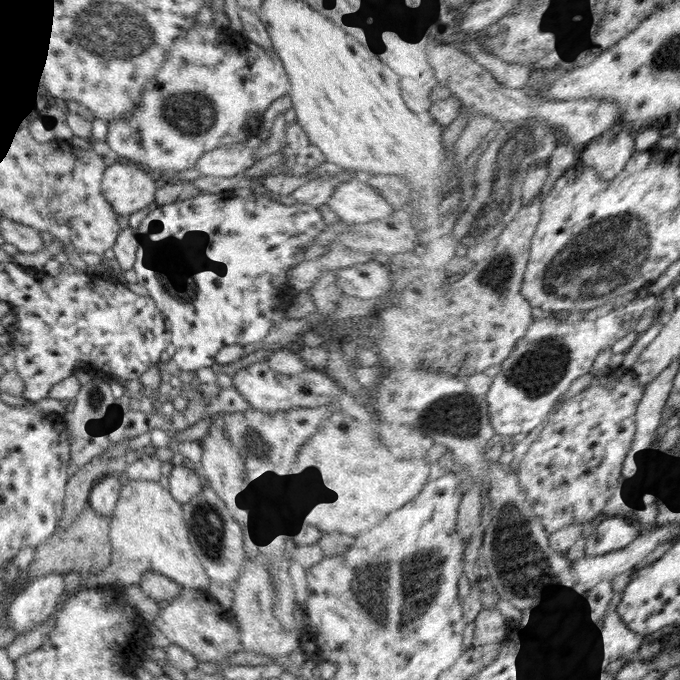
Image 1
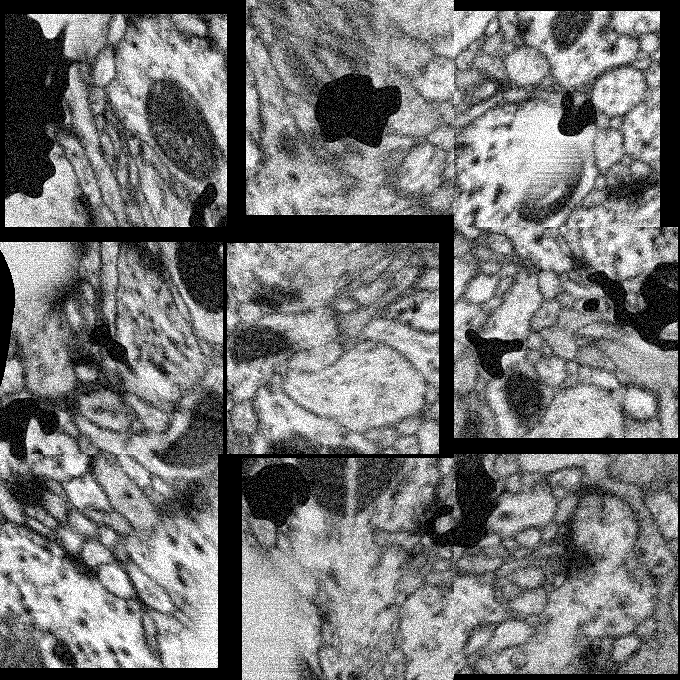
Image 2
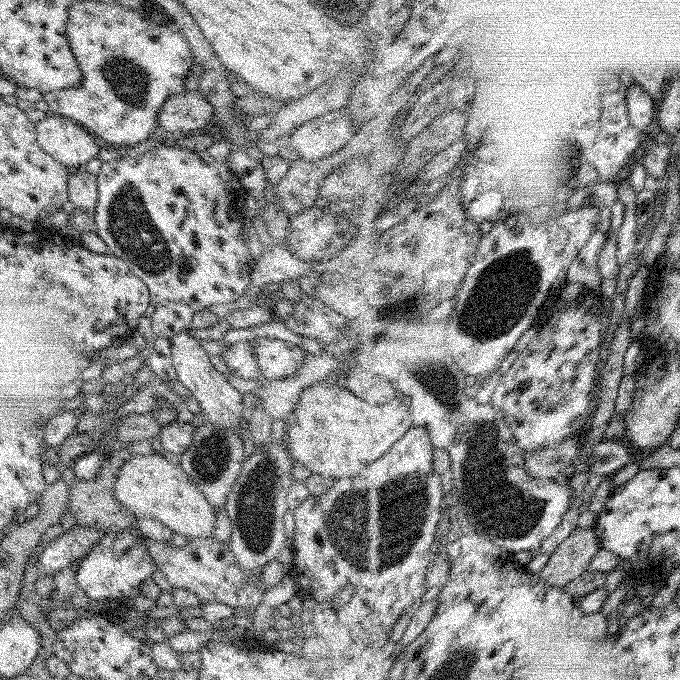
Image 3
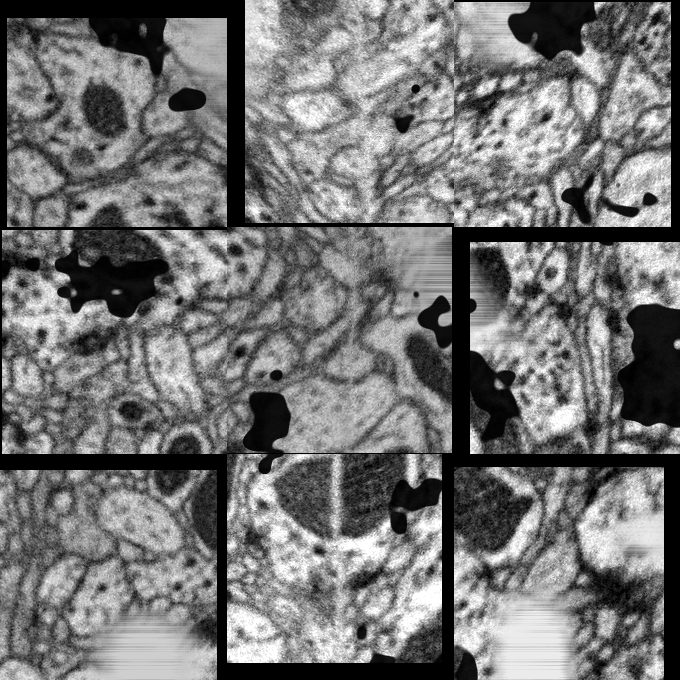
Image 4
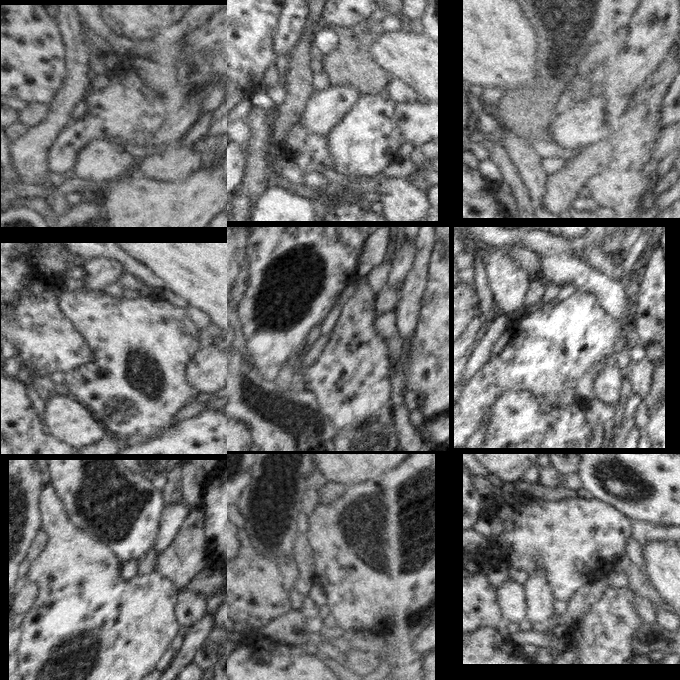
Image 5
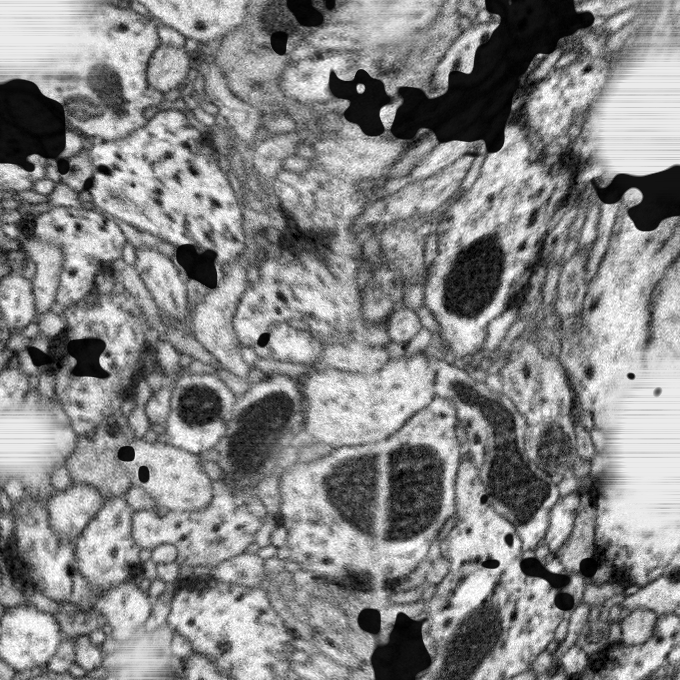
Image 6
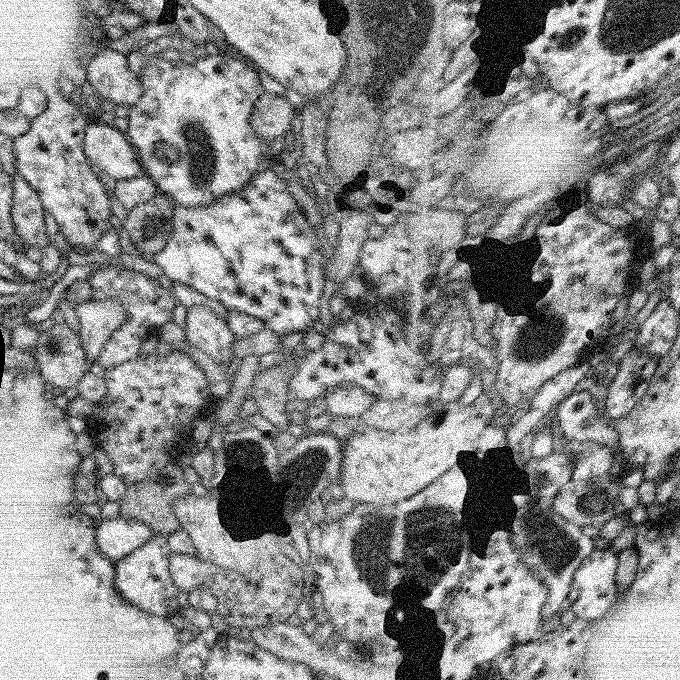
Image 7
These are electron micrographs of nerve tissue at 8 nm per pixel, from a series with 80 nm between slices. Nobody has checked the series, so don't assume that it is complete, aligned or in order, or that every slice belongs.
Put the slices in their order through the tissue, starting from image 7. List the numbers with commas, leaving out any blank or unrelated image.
7, 6, 5, 4, 3, 2, 1

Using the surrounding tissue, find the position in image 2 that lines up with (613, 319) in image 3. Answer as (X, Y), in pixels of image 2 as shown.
(111, 264)

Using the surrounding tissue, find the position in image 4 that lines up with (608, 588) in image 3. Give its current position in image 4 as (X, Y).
(590, 608)

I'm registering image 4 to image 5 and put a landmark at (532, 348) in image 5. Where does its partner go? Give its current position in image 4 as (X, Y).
(495, 133)

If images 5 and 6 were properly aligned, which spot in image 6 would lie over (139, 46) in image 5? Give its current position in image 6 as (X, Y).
(314, 228)

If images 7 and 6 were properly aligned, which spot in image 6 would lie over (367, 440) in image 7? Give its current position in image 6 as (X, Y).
(331, 384)

